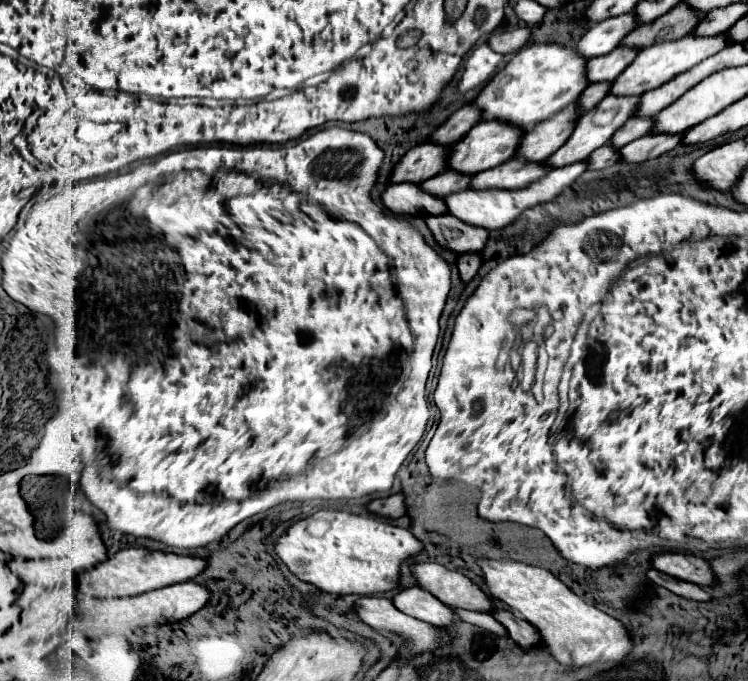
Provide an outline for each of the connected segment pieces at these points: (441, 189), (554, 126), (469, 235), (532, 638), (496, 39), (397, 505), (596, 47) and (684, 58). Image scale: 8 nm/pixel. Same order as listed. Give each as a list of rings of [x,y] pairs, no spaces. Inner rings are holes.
[[[448,168],[446,172],[422,182],[422,188],[434,196],[446,196],[446,194],[452,194],[452,192],[458,192],[458,190],[466,190],[470,188],[470,182],[472,182],[472,174],[460,174],[452,168]]]
[[[574,102],[566,110],[560,110],[554,118],[538,122],[538,126],[528,130],[522,138],[516,156],[532,162],[546,160],[546,156],[554,154],[554,150],[558,150],[558,146],[562,146],[562,142],[570,138],[570,134],[574,132],[574,122],[578,122],[578,118],[580,112],[578,104]]]
[[[452,214],[426,216],[426,224],[432,230],[436,242],[454,250],[456,254],[484,250],[490,236],[488,230],[482,230],[480,226],[466,226],[466,222],[458,222],[458,218]]]
[[[498,608],[492,612],[492,616],[508,630],[510,638],[514,638],[514,642],[518,642],[518,646],[522,646],[522,650],[530,650],[530,646],[538,646],[538,642],[542,642],[538,630],[530,624],[526,624],[522,618],[514,618],[512,612]]]
[[[516,28],[512,32],[504,32],[504,34],[492,34],[488,38],[488,44],[492,50],[500,52],[500,54],[516,54],[522,46],[528,44],[532,36],[532,28]]]
[[[394,494],[394,496],[388,496],[388,498],[382,498],[382,500],[374,500],[368,504],[368,510],[372,514],[378,514],[378,516],[384,516],[384,518],[402,518],[406,514],[406,502],[404,502],[404,496],[402,494]]]
[[[626,12],[622,16],[614,16],[614,18],[606,18],[602,22],[596,22],[586,36],[576,44],[576,50],[586,56],[586,58],[594,58],[594,56],[602,56],[612,52],[626,34],[630,34],[630,30],[634,30],[638,24],[636,14],[634,12]]]
[[[722,32],[722,34],[714,34],[714,36],[694,36],[694,34],[688,34],[688,36],[678,38],[674,42],[660,42],[660,44],[642,48],[640,54],[636,56],[636,60],[614,80],[610,94],[616,94],[616,96],[644,94],[644,92],[648,92],[652,88],[658,88],[658,86],[666,84],[674,76],[694,68],[696,64],[700,64],[708,56],[718,54],[720,50],[728,48],[730,44],[732,44],[730,38],[726,38],[726,32]]]

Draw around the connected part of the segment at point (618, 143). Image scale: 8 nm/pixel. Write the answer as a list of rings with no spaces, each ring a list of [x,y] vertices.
[[[634,116],[610,138],[610,142],[616,148],[622,148],[622,146],[650,134],[652,128],[654,128],[654,116]]]

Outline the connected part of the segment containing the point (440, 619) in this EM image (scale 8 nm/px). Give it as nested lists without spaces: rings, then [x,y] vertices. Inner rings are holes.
[[[418,586],[400,590],[394,596],[394,606],[412,618],[418,618],[422,622],[442,626],[442,628],[452,626],[458,620],[458,616],[454,614],[454,610],[450,606],[446,606],[444,602],[434,598],[434,594],[418,588]]]

